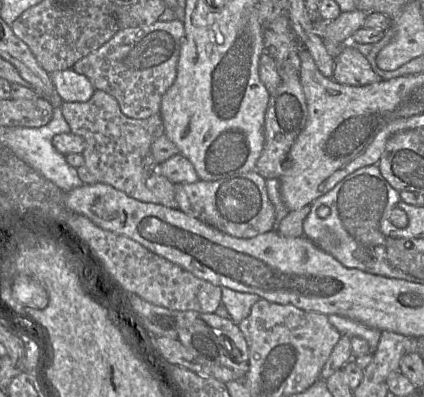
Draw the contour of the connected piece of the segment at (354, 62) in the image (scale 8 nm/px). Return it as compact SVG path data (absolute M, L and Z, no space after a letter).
M350 41L343 44L334 58L333 80L342 85L365 86L382 80Z

